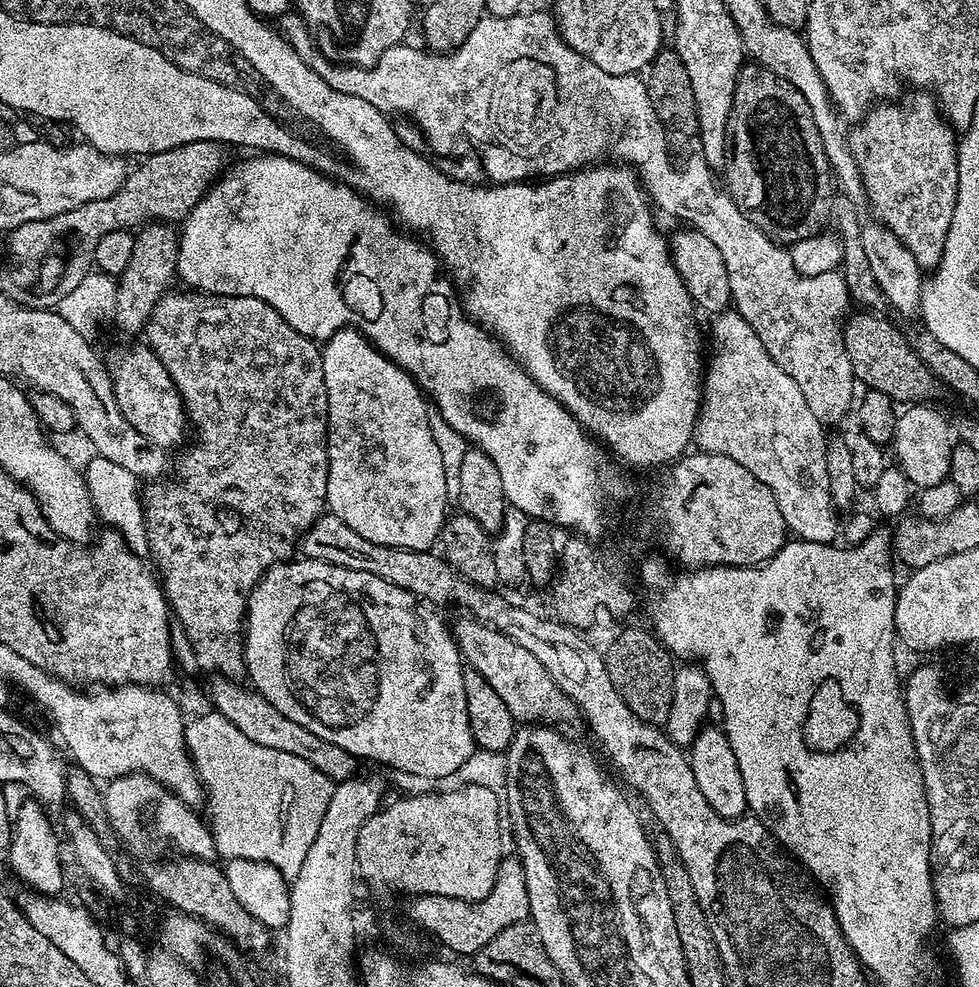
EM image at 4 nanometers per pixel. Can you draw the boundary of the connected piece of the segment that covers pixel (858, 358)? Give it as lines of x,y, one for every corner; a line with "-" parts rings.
869,310
858,312
857,316
856,313
849,315
844,327
844,341
857,381
865,389
881,391
904,406
935,401
938,387
936,376
911,349
907,335
903,331
899,332
887,320
887,315

